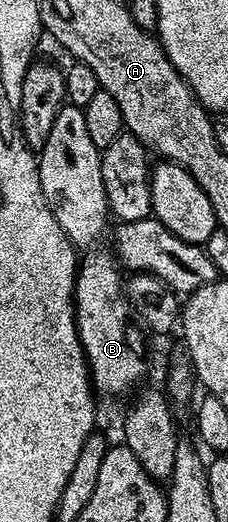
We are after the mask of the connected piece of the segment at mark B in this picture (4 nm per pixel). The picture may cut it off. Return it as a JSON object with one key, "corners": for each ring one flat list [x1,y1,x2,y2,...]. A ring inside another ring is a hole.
{"corners":[[65,104,60,107,54,120,54,128,50,128,50,140,46,140,44,147,38,151,38,165,42,192,46,196,50,212,54,212,58,224,64,229,64,235,72,241,77,251,83,252,76,271,76,331,80,333,80,343,84,349,84,356,88,359,92,385,99,393,101,390,104,394,124,394,143,380,148,366,144,363,144,338,140,335,139,328,132,323,134,311,128,305,126,278,122,273,122,267,111,249,103,250,100,246,92,246,95,242,103,240,104,229,108,226,108,218,110,219,106,184,102,184,101,153,94,140,90,140,89,134,86,133,83,109]]}

